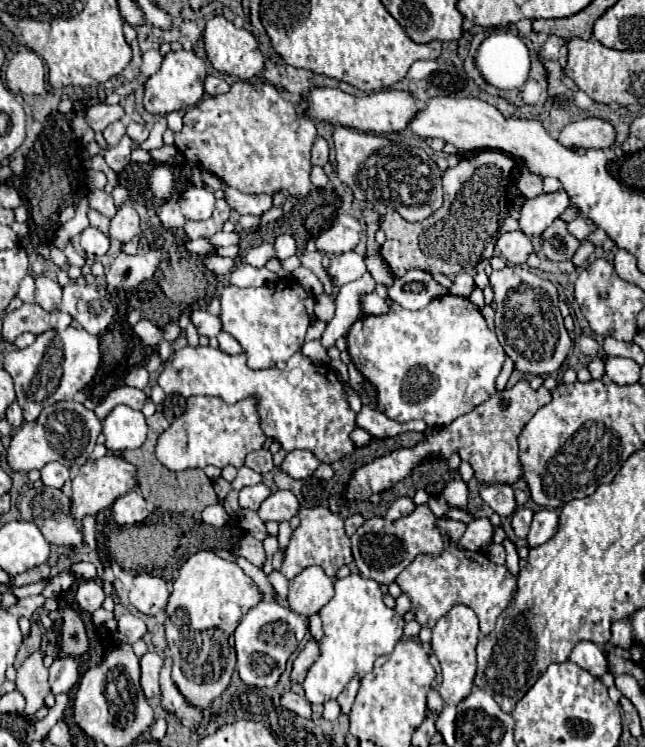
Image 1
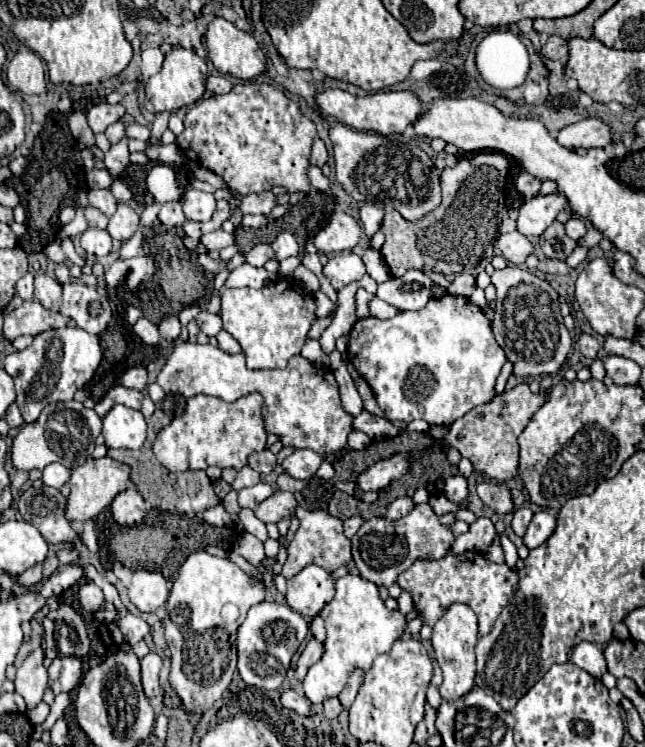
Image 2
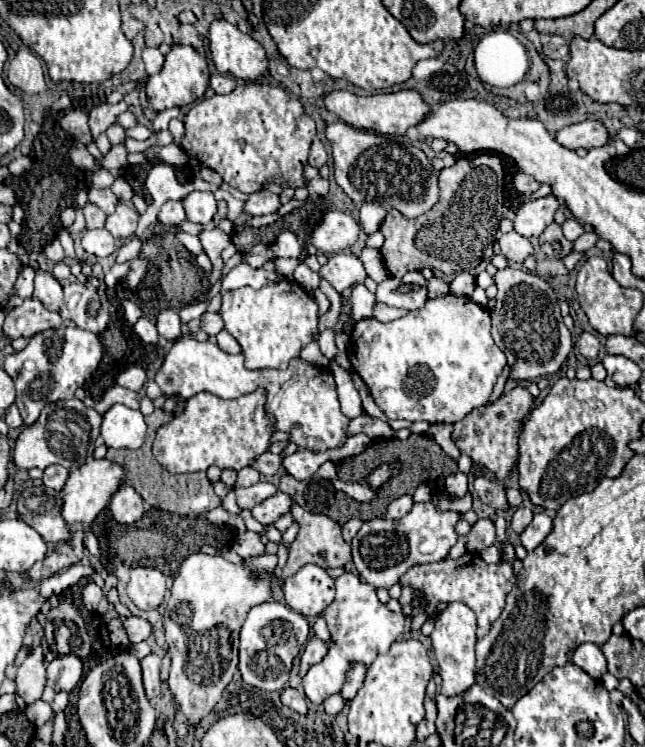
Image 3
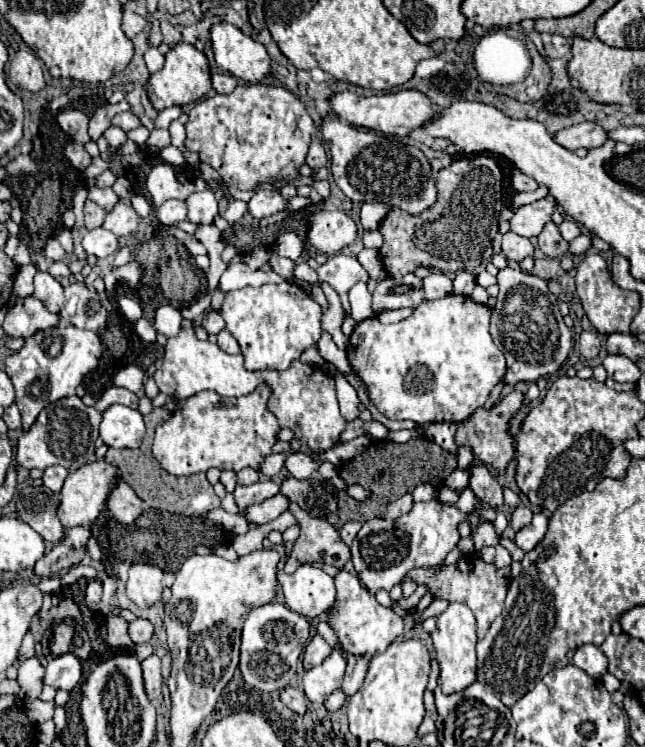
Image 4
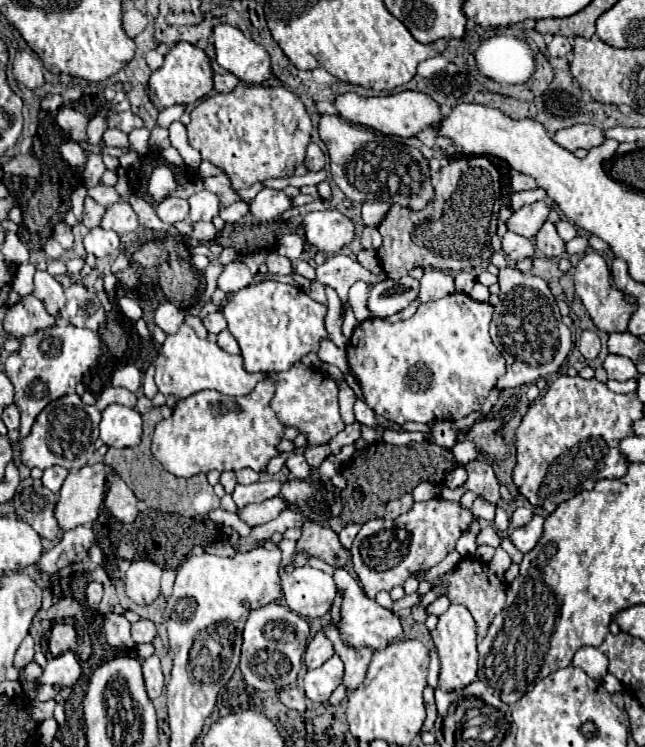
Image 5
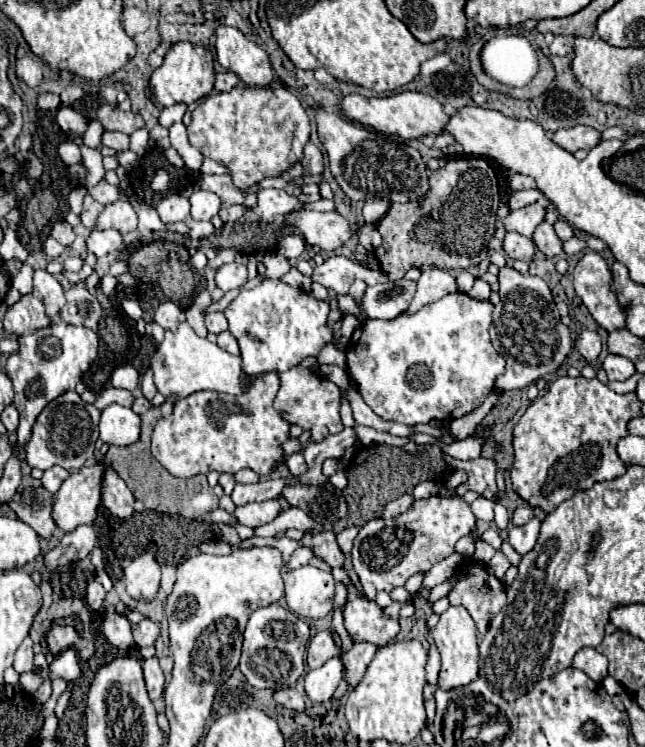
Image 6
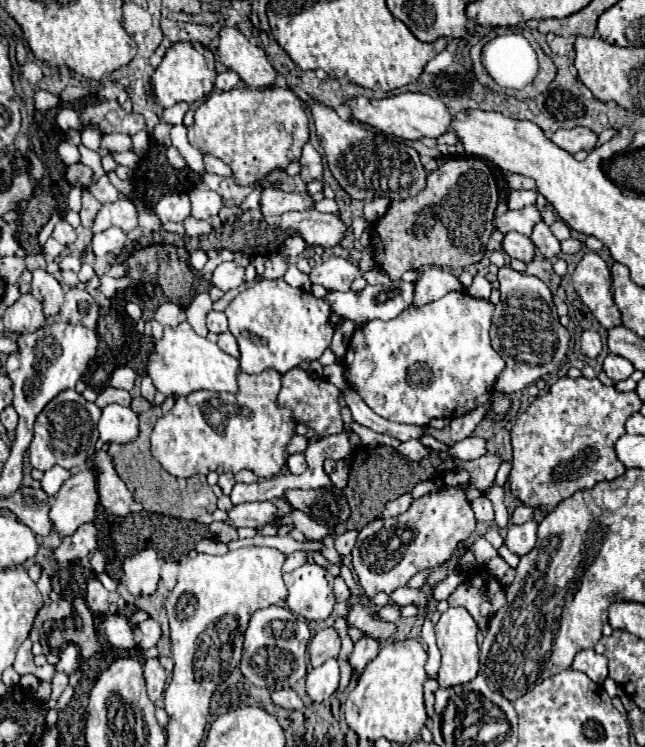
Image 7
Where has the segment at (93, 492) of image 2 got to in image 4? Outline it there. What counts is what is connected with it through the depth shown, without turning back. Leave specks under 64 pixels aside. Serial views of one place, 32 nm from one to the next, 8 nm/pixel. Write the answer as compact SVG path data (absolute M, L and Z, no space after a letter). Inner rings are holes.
M104 460L84 464L82 468L70 472L60 490L62 498L60 498L60 508L58 508L58 516L60 516L60 522L64 524L64 528L90 526L98 518L100 510L106 506L106 498L114 486L116 476L118 476L118 468Z

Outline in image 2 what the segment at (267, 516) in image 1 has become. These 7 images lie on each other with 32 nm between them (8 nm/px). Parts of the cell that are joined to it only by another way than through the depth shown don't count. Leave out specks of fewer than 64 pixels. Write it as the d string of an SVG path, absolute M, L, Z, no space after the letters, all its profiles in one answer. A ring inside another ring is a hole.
M276 490L276 494L272 494L262 504L258 504L258 508L254 510L254 514L264 524L270 524L270 522L278 522L282 518L292 516L294 514L294 508L296 508L294 496L290 492Z

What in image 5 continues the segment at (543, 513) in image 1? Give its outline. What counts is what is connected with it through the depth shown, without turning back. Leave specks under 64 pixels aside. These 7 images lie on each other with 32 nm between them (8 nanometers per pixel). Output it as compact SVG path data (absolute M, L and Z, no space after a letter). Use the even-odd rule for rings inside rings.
M534 516L524 528L514 528L514 532L510 534L512 544L522 554L530 552L536 546L536 542L540 540L540 536L542 536L542 524L544 524L544 518L542 516Z

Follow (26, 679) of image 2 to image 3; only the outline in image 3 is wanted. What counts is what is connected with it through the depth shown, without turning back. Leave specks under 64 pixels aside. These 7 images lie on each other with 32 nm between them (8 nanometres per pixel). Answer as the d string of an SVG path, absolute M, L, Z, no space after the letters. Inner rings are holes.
M38 648L24 660L22 666L18 666L18 676L16 676L18 696L22 696L26 704L32 704L42 696L46 684L46 668L42 660L44 660L42 648Z

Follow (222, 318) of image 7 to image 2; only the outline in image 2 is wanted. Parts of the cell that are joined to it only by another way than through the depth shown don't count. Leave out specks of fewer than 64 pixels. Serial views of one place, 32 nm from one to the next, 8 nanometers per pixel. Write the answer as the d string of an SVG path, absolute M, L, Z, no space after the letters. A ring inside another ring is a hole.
M202 310L198 316L196 316L196 322L200 326L200 332L204 332L206 336L216 336L220 330L222 330L222 318L218 314L210 314L206 310Z

